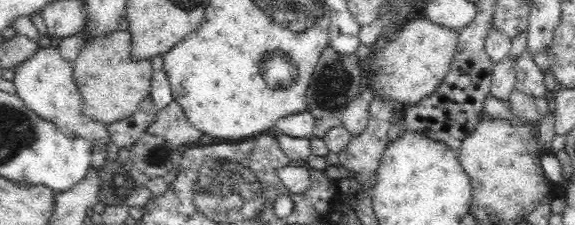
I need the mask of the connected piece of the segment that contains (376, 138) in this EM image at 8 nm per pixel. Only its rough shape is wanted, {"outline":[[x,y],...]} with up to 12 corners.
{"outline":[[370,102],[368,126],[339,152],[339,163],[365,188],[377,167],[395,123],[395,102]]}

